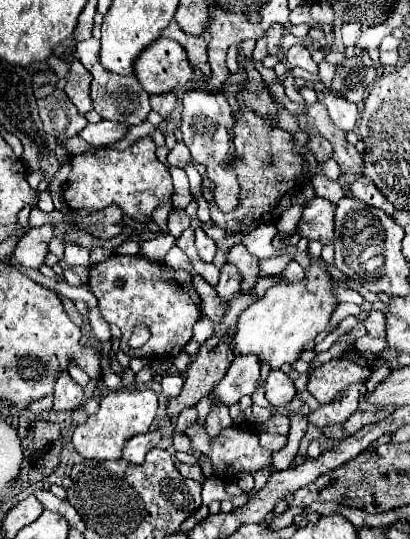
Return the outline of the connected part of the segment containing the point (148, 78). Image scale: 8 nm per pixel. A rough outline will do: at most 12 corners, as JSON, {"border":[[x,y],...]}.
{"border":[[161,36],[135,60],[149,94],[185,88],[193,68],[183,48]]}

